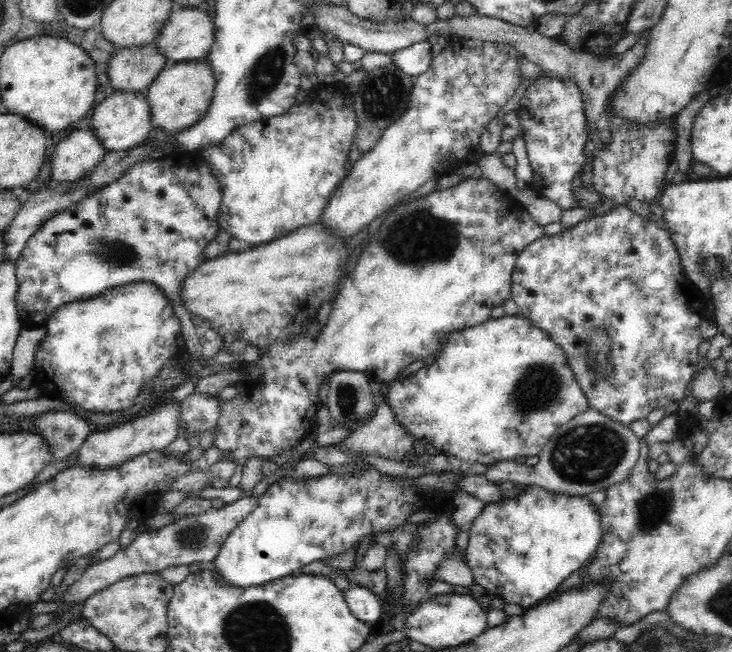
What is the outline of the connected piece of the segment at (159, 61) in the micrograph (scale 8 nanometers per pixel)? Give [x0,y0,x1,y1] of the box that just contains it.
[107,43,169,92]

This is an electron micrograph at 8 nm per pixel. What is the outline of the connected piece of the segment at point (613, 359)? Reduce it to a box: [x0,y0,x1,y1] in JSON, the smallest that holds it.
[510,206,707,425]

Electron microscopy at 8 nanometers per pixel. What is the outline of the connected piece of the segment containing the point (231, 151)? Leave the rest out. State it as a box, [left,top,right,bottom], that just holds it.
[200,82,357,244]

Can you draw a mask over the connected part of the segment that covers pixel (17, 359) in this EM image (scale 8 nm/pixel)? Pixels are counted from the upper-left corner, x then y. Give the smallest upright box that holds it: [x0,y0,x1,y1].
[10,327,45,381]

